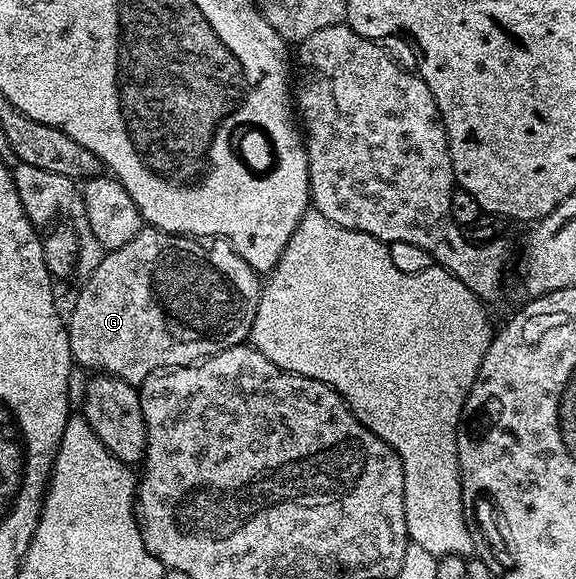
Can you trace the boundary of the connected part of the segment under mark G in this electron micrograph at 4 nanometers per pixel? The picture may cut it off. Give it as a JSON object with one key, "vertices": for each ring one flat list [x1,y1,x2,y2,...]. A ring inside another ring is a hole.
{"vertices":[[148,225,142,226,141,231,135,233,135,237,131,237,131,241,127,241,127,245,108,252,103,257,103,261,99,261,99,269,95,269,95,273,87,276,82,283,85,284,82,285,81,292,78,293,77,300,74,301,69,315,67,311,67,330,74,364,78,368,86,367,89,373,114,375,115,378,134,385,144,383,148,375,155,375,158,371,175,367,190,367,193,363,200,363,201,360,207,359,223,349,242,346,248,340,249,330,255,321,253,303,259,305,263,286,258,272,253,271,251,265,247,265,247,261,243,261,243,257,239,257,233,244,228,243,226,239,218,239,211,235,200,237,168,235,166,231,160,231,159,228]]}

